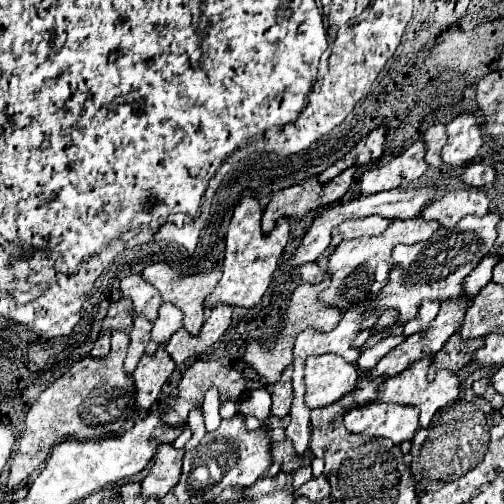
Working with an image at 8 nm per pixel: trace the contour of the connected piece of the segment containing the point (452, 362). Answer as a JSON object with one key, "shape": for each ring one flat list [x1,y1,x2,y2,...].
{"shape":[[457,332,445,342,445,346,435,354,433,364,427,373,427,379,432,381,435,377,435,372,441,368,459,372,465,366,469,366,473,362,473,354,477,352,477,348,483,346,483,338,477,340,463,340]]}

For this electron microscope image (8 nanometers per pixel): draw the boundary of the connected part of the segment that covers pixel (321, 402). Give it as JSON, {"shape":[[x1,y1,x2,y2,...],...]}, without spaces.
{"shape":[[323,354,309,358,305,364,305,404,313,408,325,408,341,400,357,384,359,372,355,364,337,354]]}

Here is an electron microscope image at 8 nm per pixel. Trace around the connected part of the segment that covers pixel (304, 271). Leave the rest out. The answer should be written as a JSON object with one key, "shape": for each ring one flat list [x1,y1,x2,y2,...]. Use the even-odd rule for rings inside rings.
{"shape":[[303,264,299,268,299,274,301,274,301,282,309,282,309,284,317,284,323,280,325,276,325,270,319,266,319,264]]}

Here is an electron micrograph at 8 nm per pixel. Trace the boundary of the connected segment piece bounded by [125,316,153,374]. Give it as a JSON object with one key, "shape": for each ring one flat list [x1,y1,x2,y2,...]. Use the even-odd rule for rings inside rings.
{"shape":[[137,316,135,318,135,326,131,330,131,346,129,346,129,352,127,352,127,358,125,358,125,370,131,374,143,352,145,352,145,346,149,344,149,338,151,338,151,328,153,324,149,320,145,320,145,316]]}

